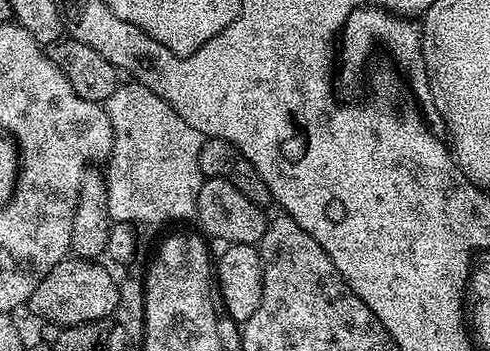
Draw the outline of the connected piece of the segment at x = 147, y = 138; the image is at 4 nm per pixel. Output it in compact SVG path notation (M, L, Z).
M132 80L122 81L111 92L111 96L103 104L113 129L113 153L108 159L107 208L113 222L177 222L180 218L192 219L197 212L199 188L203 175L199 168L199 148L203 136L167 100L155 96L151 88Z

